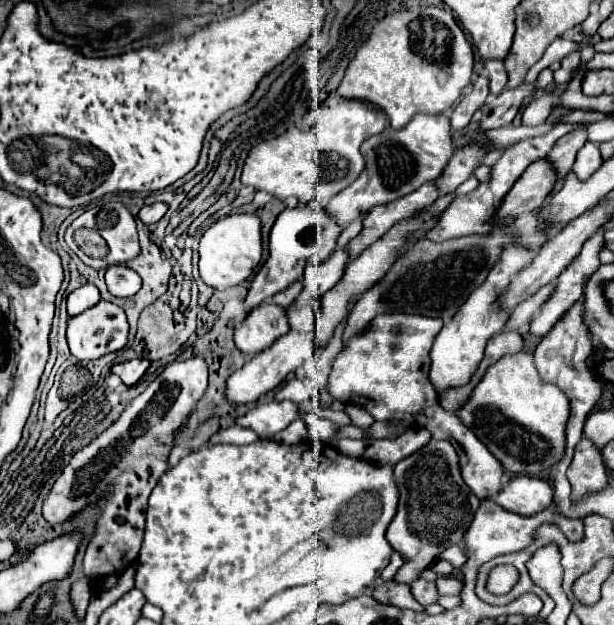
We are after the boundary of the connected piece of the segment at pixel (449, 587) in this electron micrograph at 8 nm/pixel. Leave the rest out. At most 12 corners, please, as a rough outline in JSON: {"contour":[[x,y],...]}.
{"contour":[[439,576],[435,584],[441,596],[455,596],[461,580]]}

